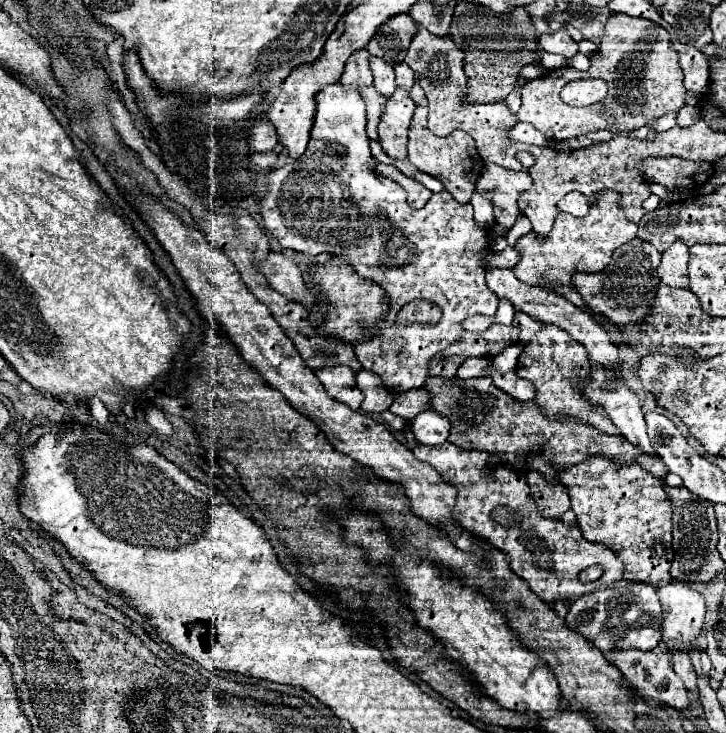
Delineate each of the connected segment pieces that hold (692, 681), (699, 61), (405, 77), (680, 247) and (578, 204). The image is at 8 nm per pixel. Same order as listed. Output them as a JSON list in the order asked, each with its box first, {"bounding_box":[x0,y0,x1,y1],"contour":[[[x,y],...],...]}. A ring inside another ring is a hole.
[{"bounding_box":[671,652,699,698],"contour":[[[687,652],[673,654],[673,660],[671,662],[673,662],[673,670],[683,680],[685,688],[689,690],[689,694],[693,694],[693,698],[697,698],[697,694],[699,694],[699,690],[697,690],[697,674],[693,670],[693,664],[691,664]]]},{"bounding_box":[675,42,709,94],"contour":[[[679,42],[675,50],[681,56],[681,68],[685,72],[685,88],[689,92],[701,94],[709,78],[709,66],[707,66],[705,54],[697,50],[693,44],[685,44],[685,42]]]},{"bounding_box":[393,62,415,88],"contour":[[[399,62],[393,66],[395,68],[395,82],[405,86],[405,88],[411,88],[413,86],[413,80],[415,80],[415,72],[405,64],[405,62]]]},{"bounding_box":[659,242,689,288],"contour":[[[675,242],[669,250],[663,252],[663,258],[659,264],[661,282],[673,288],[687,288],[689,286],[687,262],[689,262],[689,248],[683,242]]]},{"bounding_box":[559,192,589,216],"contour":[[[573,192],[573,194],[567,194],[567,196],[559,202],[559,210],[561,210],[561,212],[569,212],[569,214],[573,214],[573,216],[585,216],[587,210],[589,210],[589,202],[587,202],[587,198],[585,198],[583,194]]]}]

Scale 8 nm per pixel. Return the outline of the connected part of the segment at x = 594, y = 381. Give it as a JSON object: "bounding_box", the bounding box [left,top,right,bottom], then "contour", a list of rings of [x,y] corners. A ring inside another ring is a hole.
{"bounding_box":[581,366,657,458],"contour":[[[593,366],[591,370],[591,380],[581,386],[581,392],[591,400],[597,402],[599,406],[605,408],[605,412],[609,414],[609,418],[613,420],[613,424],[621,430],[621,434],[637,448],[641,448],[649,458],[657,458],[657,452],[653,450],[649,436],[645,432],[645,418],[643,418],[643,410],[641,410],[641,402],[635,396],[635,392],[631,392],[631,388],[627,386],[625,378],[621,372],[611,372],[611,370],[601,370],[599,366]]]}

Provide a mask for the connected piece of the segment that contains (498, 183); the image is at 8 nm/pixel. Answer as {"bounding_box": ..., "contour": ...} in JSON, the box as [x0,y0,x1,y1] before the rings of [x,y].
{"bounding_box":[477,162,533,228],"contour":[[[493,162],[485,164],[485,170],[477,180],[477,192],[485,190],[495,192],[495,196],[491,198],[495,206],[495,220],[507,228],[511,228],[515,224],[515,218],[519,216],[519,206],[517,206],[519,196],[531,186],[533,180],[525,170],[513,172]]]}

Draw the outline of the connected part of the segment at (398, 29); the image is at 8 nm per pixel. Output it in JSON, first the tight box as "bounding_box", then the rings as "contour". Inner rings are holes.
{"bounding_box":[367,14,417,62],"contour":[[[395,14],[389,18],[389,22],[379,26],[373,40],[367,44],[367,52],[387,62],[395,62],[403,56],[401,52],[409,48],[415,32],[417,24],[409,14]]]}

